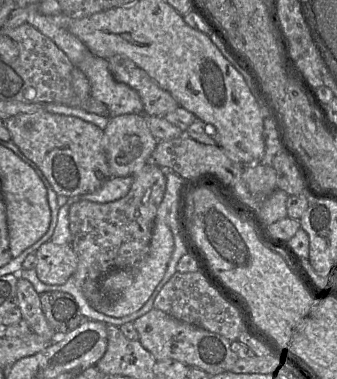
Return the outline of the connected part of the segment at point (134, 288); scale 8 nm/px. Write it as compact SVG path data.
M156 220L146 256L135 266L117 268L102 276L98 282L85 282L84 296L96 311L110 317L121 318L138 311L147 302L162 280L174 249L174 237L170 228Z

